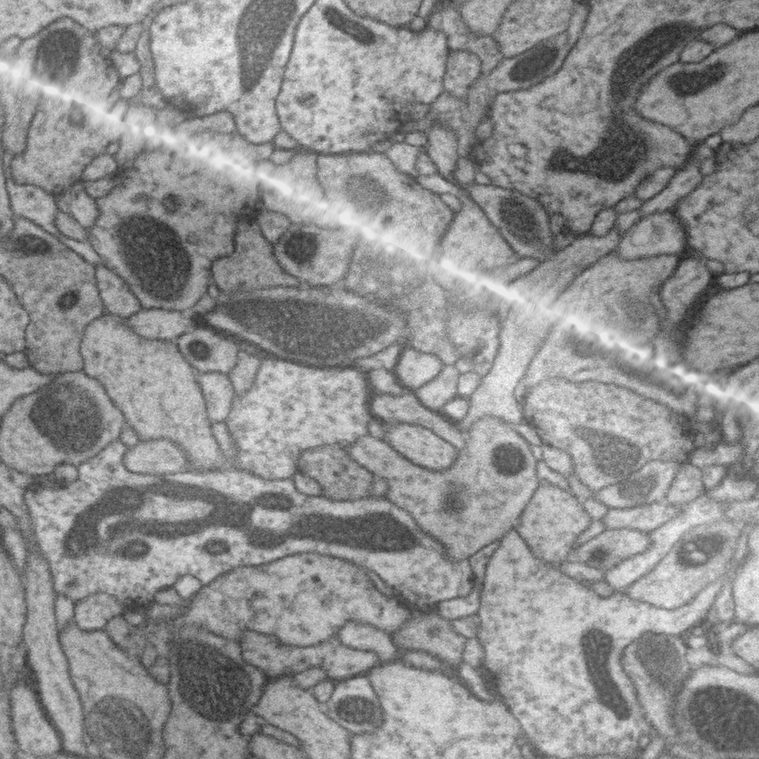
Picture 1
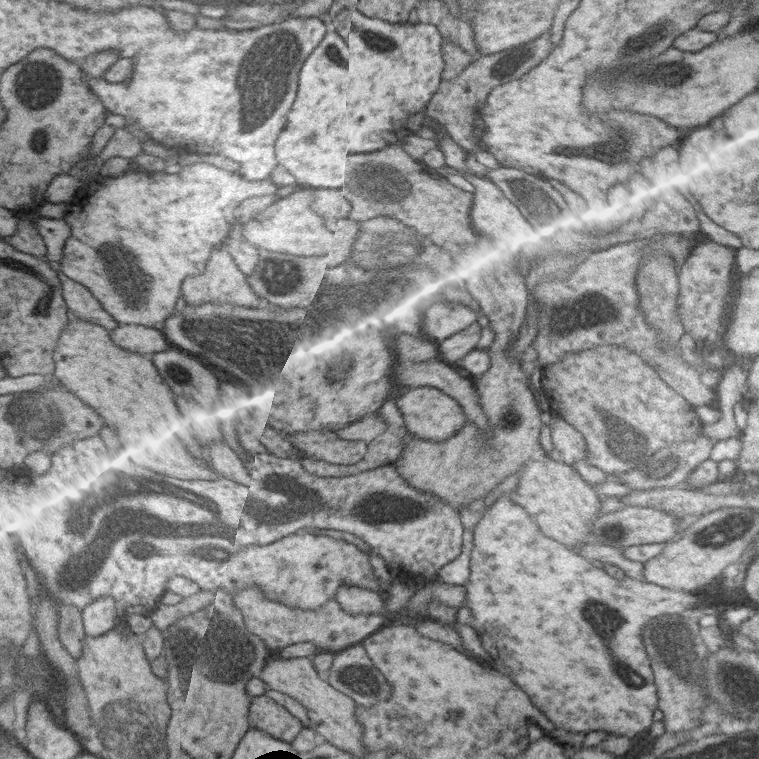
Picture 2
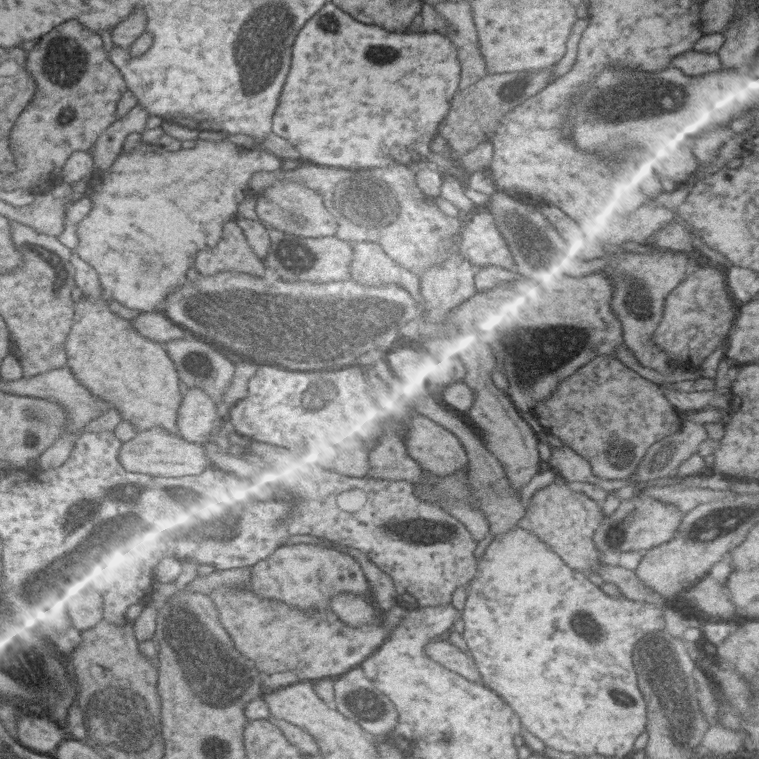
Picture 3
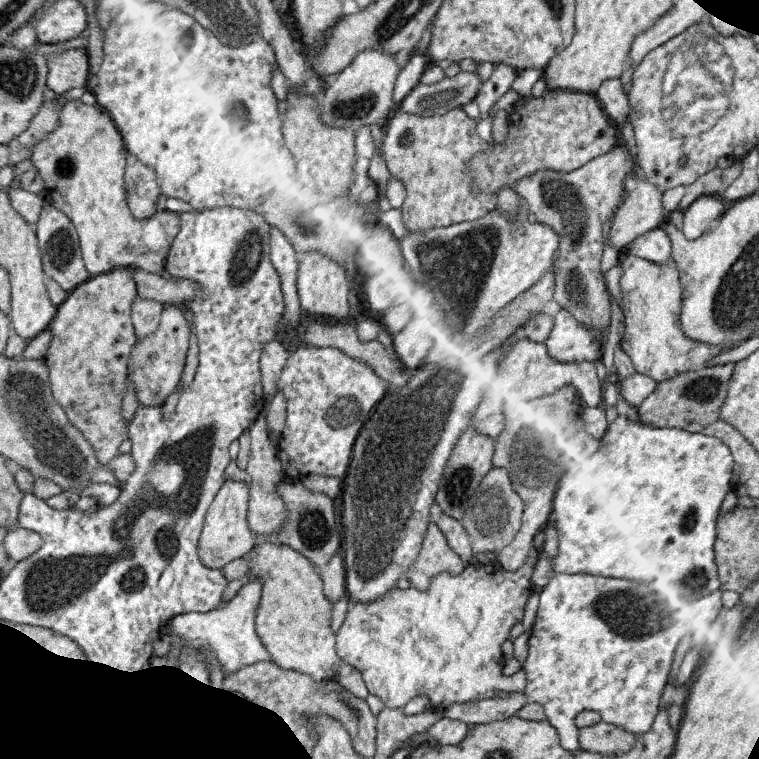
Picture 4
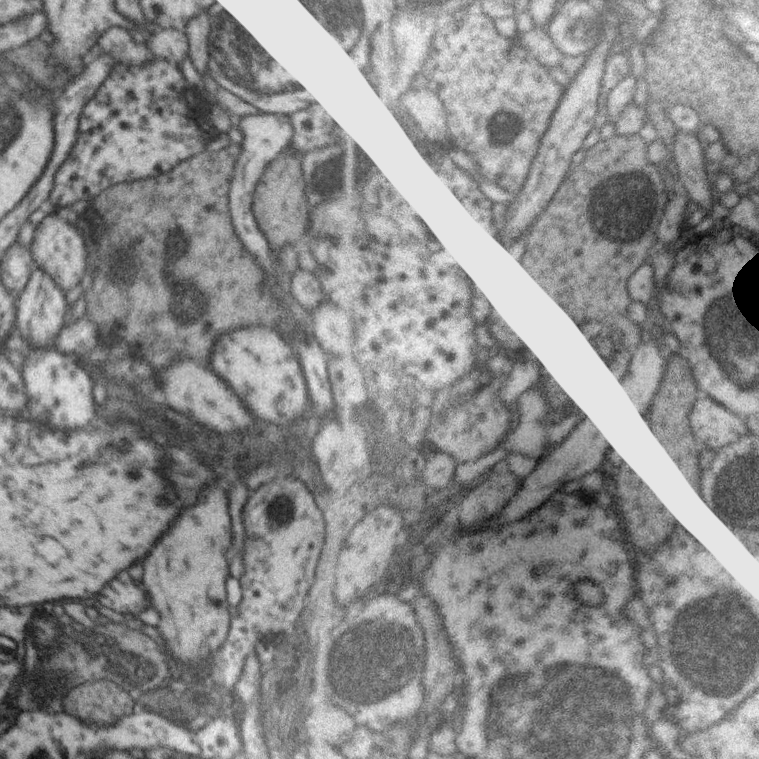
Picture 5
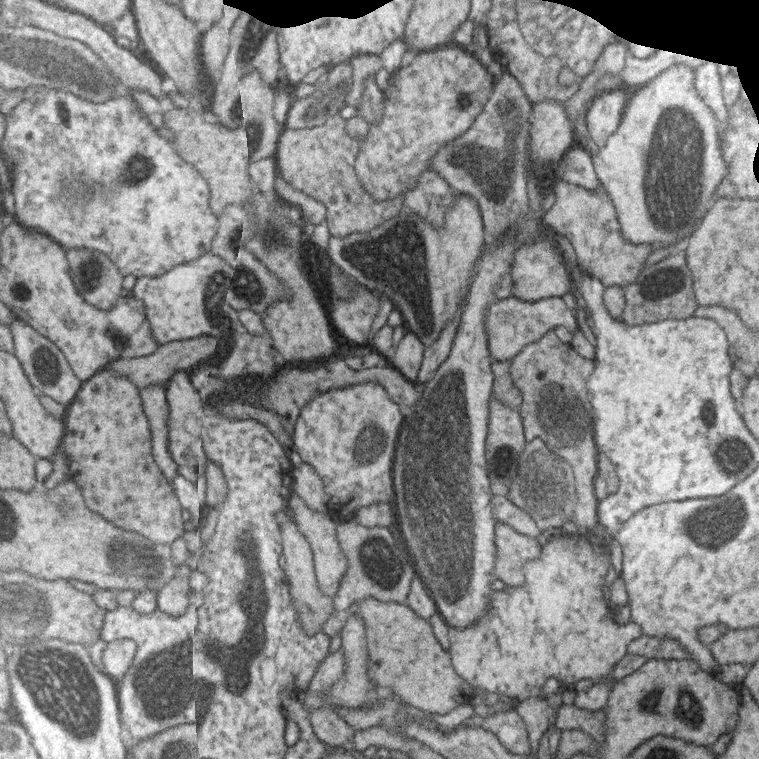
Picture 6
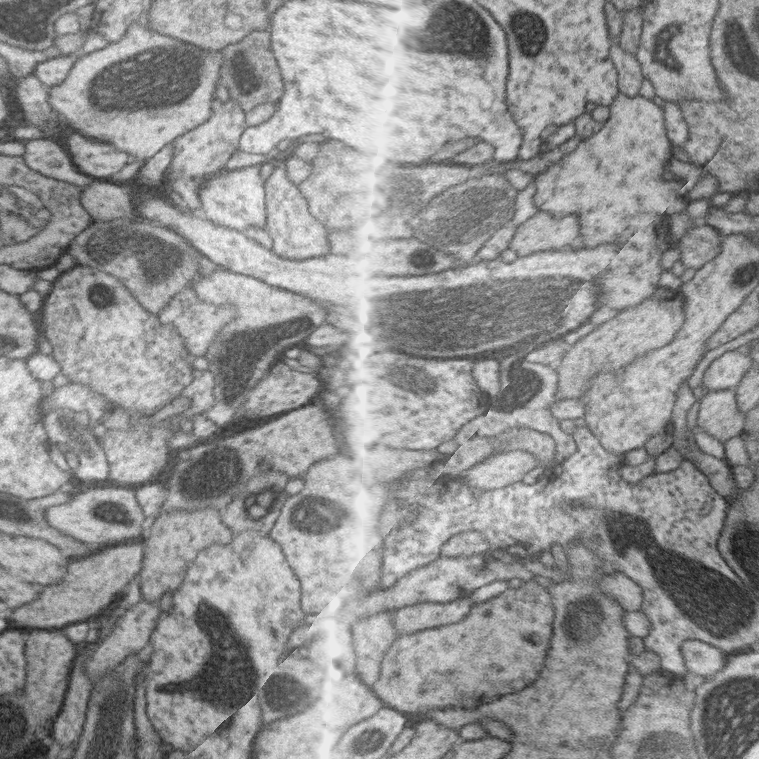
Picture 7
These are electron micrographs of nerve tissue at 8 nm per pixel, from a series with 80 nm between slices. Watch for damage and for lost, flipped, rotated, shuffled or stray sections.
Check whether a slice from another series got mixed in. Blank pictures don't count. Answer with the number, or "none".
5

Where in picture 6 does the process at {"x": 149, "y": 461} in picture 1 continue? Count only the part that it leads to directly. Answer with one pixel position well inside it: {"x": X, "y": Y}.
{"x": 312, "y": 608}

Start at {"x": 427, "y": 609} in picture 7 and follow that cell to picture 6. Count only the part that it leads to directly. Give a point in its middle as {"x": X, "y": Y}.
{"x": 154, "y": 402}

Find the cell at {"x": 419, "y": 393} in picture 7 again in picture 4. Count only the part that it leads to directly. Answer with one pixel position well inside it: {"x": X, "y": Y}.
{"x": 330, "y": 395}

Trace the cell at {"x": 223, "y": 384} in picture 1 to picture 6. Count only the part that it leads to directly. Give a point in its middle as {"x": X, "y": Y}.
{"x": 317, "y": 529}

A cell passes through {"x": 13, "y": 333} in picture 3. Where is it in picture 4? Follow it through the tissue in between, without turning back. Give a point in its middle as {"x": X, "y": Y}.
{"x": 290, "y": 697}

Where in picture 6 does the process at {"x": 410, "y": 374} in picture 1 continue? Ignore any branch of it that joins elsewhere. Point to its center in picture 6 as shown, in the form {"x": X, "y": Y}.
{"x": 406, "y": 357}

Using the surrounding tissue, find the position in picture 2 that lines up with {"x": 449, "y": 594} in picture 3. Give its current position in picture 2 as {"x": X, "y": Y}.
{"x": 444, "y": 572}

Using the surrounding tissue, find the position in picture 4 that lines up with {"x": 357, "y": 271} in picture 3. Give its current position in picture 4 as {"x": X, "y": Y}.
{"x": 469, "y": 431}

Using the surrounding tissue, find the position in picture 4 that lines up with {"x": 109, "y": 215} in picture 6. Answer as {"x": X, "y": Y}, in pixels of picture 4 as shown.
{"x": 178, "y": 133}

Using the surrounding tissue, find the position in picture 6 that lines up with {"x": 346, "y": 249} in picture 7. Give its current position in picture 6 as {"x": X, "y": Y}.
{"x": 500, "y": 373}

